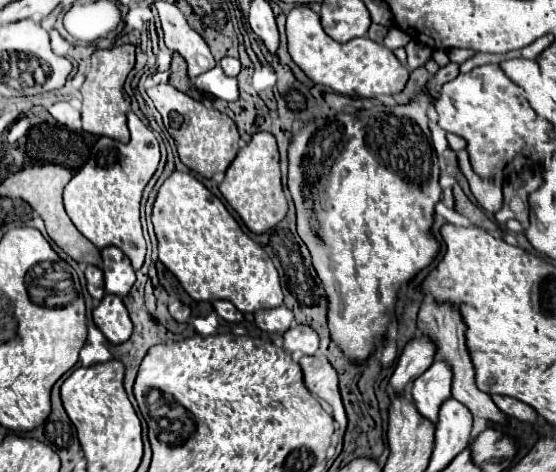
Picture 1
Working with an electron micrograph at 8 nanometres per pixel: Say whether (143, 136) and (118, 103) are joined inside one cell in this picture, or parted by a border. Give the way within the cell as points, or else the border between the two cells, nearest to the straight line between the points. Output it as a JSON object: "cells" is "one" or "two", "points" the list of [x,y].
{"cells":"two","points":[[99,137],[110,137],[114,140],[123,143],[128,143],[131,138],[131,132],[129,131],[127,125],[127,115],[128,112],[131,111]]}

